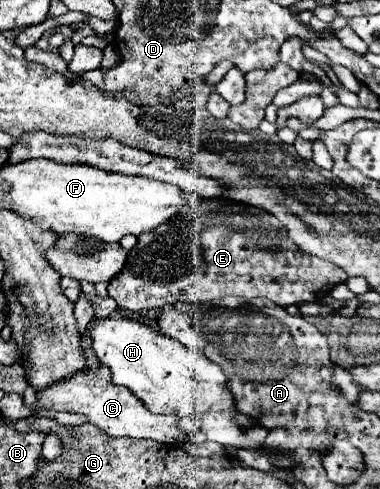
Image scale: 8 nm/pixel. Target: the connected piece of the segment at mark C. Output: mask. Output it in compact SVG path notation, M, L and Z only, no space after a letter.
M100 365L94 369L78 371L76 375L54 383L54 387L44 387L44 391L36 393L36 405L46 411L64 411L84 415L88 423L100 427L110 437L134 437L134 439L154 439L158 443L184 441L186 435L176 429L176 415L154 415L150 413L128 387L116 387L112 383L108 367Z

